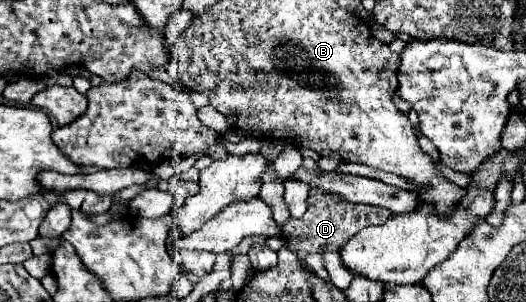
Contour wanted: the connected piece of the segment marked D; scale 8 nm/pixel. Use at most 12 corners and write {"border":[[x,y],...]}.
{"border":[[310,190],[286,246],[302,256],[340,250],[358,230],[384,224],[386,208]]}

